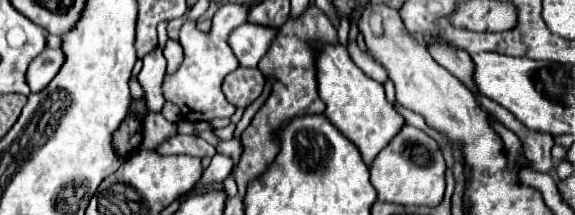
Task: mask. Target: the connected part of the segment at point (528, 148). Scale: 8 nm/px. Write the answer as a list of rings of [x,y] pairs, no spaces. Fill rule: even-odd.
[[[479,98],[479,104],[497,116],[499,122],[503,122],[509,130],[513,130],[521,140],[523,140],[523,154],[529,162],[529,168],[535,172],[551,172],[553,170],[553,158],[551,158],[551,148],[553,148],[553,136],[551,134],[539,134],[533,130],[527,130],[521,122],[515,122],[515,116],[511,112],[503,110],[497,102],[487,102],[487,98]]]

